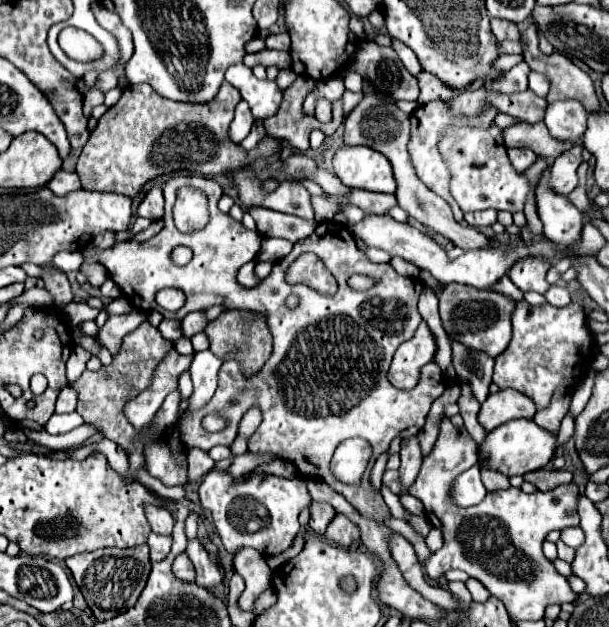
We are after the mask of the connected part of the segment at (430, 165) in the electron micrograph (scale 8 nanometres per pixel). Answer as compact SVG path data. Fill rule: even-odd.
M435 100L435 102L427 102L423 106L419 106L417 110L411 112L411 142L409 142L409 152L411 152L411 162L415 166L415 172L419 176L419 180L429 188L433 190L435 194L439 194L443 200L447 200L447 204L451 206L453 214L455 214L455 220L457 222L463 222L463 212L459 210L457 202L451 198L451 192L449 192L449 182L451 182L451 174L447 170L447 164L443 162L441 154L439 154L439 138L443 134L443 130L451 124L451 122L457 122L449 116L445 104L441 100Z

